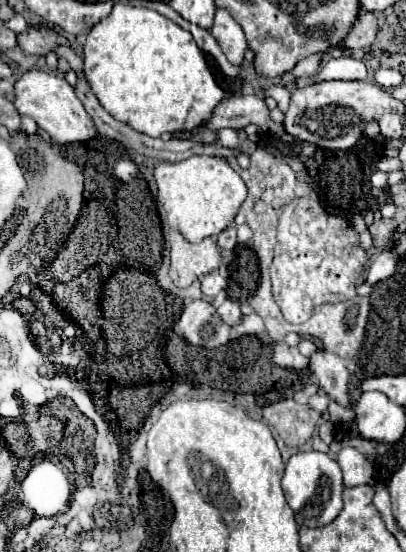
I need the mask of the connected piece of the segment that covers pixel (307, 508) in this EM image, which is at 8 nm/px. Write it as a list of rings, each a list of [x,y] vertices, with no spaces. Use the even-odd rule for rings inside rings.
[[[304,451],[296,453],[288,459],[286,471],[282,477],[282,489],[286,493],[286,501],[294,511],[296,523],[302,527],[318,529],[332,523],[342,511],[342,473],[338,463],[326,453]]]

